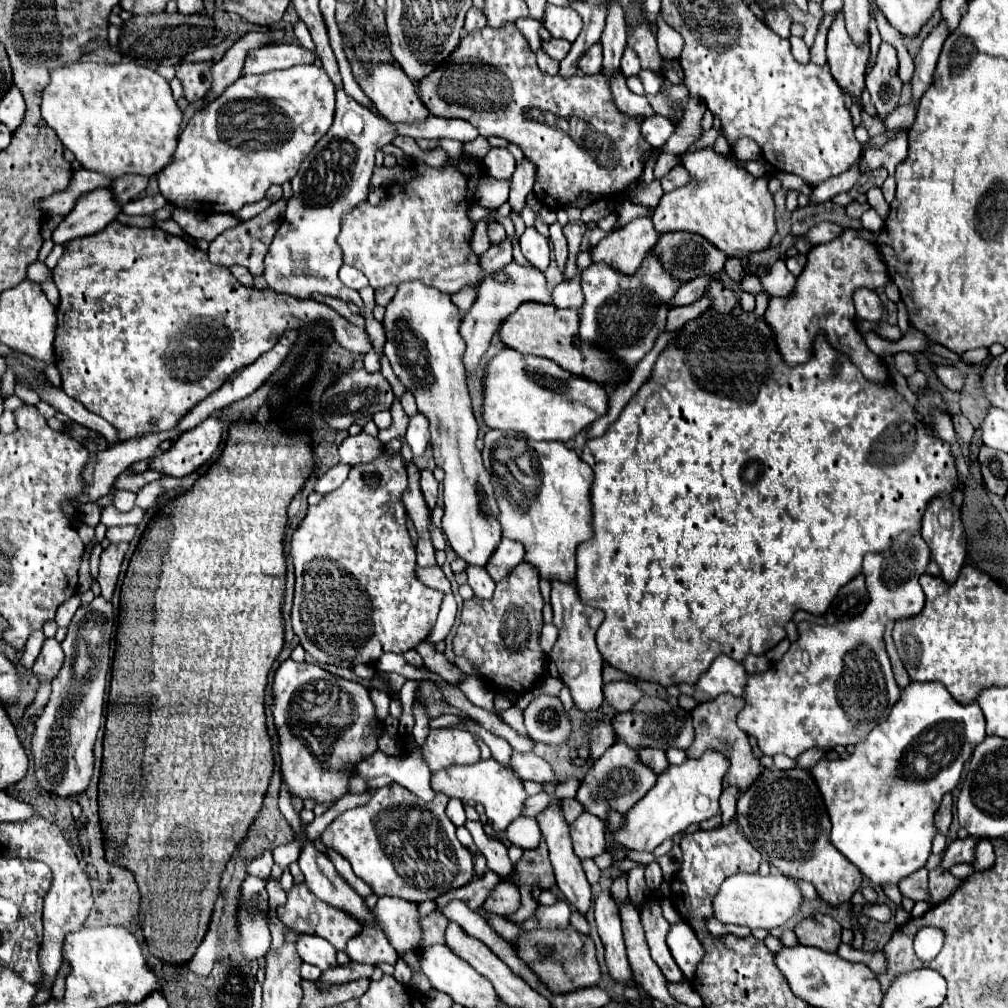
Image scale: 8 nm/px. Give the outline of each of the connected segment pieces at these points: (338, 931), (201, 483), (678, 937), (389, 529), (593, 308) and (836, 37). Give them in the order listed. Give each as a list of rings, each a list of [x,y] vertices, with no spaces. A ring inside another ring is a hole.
[[[296,883],[290,891],[288,891],[288,901],[286,905],[278,907],[278,917],[280,921],[298,931],[298,933],[308,933],[308,935],[318,935],[318,937],[324,937],[326,941],[330,941],[336,949],[344,949],[346,947],[346,941],[356,937],[360,931],[362,931],[362,923],[348,915],[344,909],[338,909],[338,907],[332,907],[330,903],[324,903],[322,899],[318,899],[306,883]]]
[[[240,421],[236,427],[230,427],[228,441],[222,457],[202,475],[194,487],[170,501],[146,527],[136,553],[128,565],[126,577],[122,581],[120,593],[120,627],[116,633],[116,653],[112,663],[112,685],[108,699],[108,717],[106,717],[106,735],[104,735],[104,759],[102,759],[102,775],[100,775],[100,823],[106,837],[106,855],[110,863],[124,863],[138,881],[142,893],[140,919],[144,929],[144,939],[148,951],[168,963],[188,963],[198,945],[202,943],[208,923],[214,911],[214,903],[218,899],[218,883],[224,871],[224,865],[232,857],[238,843],[244,839],[250,823],[256,819],[262,799],[266,795],[268,781],[272,777],[274,761],[272,761],[272,743],[266,725],[264,713],[264,697],[268,685],[268,673],[278,659],[284,647],[284,625],[282,625],[282,595],[284,595],[284,547],[282,537],[286,529],[286,511],[294,495],[304,487],[304,481],[310,477],[314,469],[314,459],[310,453],[310,439],[306,435],[286,437],[278,431],[276,423],[246,423]],[[140,741],[144,741],[142,765],[138,765],[136,773],[136,755],[140,755]],[[136,779],[140,785],[140,797],[136,799]]]
[[[684,921],[672,923],[668,937],[666,937],[666,943],[670,947],[674,961],[682,969],[684,977],[692,979],[698,961],[704,957],[704,949],[702,949],[698,937],[694,935],[694,931],[690,929],[690,925]]]
[[[386,449],[382,451],[380,457],[376,457],[374,461],[366,463],[366,465],[356,465],[350,469],[348,479],[342,483],[342,487],[338,487],[336,491],[328,493],[322,497],[322,501],[316,507],[310,507],[306,513],[306,519],[302,521],[302,525],[294,531],[292,535],[292,543],[290,543],[290,555],[292,555],[292,563],[294,563],[294,575],[296,575],[296,589],[294,589],[294,605],[292,605],[292,627],[294,633],[300,637],[300,645],[320,663],[320,665],[336,665],[336,667],[354,667],[358,663],[368,663],[374,665],[384,653],[392,651],[392,653],[406,653],[410,649],[414,649],[420,641],[424,641],[430,633],[430,629],[436,623],[436,615],[440,611],[444,593],[432,587],[426,587],[418,575],[416,575],[416,549],[410,541],[408,529],[406,529],[406,509],[400,501],[400,493],[408,487],[408,477],[406,477],[406,465],[400,457],[400,453],[388,453]]]
[[[650,251],[646,253],[642,265],[636,269],[636,273],[626,275],[618,269],[606,265],[606,263],[592,263],[582,271],[582,291],[584,291],[584,305],[580,309],[580,339],[586,343],[594,343],[608,355],[612,355],[618,363],[624,365],[626,371],[634,371],[634,367],[640,363],[640,359],[654,347],[660,333],[666,329],[666,319],[672,309],[672,297],[682,287],[682,281],[672,277],[656,259],[656,255]]]
[[[838,11],[828,29],[828,65],[840,87],[854,97],[860,97],[864,89],[868,57],[870,45],[856,45],[852,41],[844,25],[844,15]]]

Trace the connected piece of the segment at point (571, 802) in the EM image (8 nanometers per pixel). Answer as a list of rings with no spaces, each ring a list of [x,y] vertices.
[[[564,799],[562,801],[564,803],[564,817],[568,819],[568,823],[572,823],[580,813],[584,813],[584,807],[582,807],[582,803],[578,803],[576,799]]]

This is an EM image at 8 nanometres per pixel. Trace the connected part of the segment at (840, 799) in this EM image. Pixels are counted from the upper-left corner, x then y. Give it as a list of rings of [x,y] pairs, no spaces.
[[[910,683],[898,703],[892,707],[890,719],[872,729],[866,741],[858,743],[854,753],[846,759],[820,759],[812,767],[820,793],[824,797],[830,821],[832,821],[832,845],[846,855],[864,877],[874,885],[898,885],[902,879],[926,865],[932,853],[932,839],[936,831],[936,811],[942,795],[952,791],[958,781],[964,763],[972,755],[978,743],[986,737],[986,719],[978,705],[960,705],[948,695],[942,683]]]

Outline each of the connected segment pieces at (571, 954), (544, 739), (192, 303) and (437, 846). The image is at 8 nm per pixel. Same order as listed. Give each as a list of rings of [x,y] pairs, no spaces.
[[[574,927],[564,931],[528,931],[516,943],[512,943],[512,947],[516,947],[520,959],[526,961],[528,967],[554,993],[572,993],[600,983],[602,973],[596,959],[594,941],[588,935],[578,933]]]
[[[540,695],[530,701],[524,711],[524,725],[530,739],[546,745],[562,745],[572,733],[572,723],[566,717],[562,701],[550,695]]]
[[[112,221],[108,227],[104,227],[102,231],[88,235],[88,237],[80,237],[74,241],[66,243],[66,251],[60,257],[58,265],[54,267],[54,283],[60,291],[60,305],[56,309],[58,315],[58,325],[56,325],[56,339],[54,339],[54,361],[56,367],[60,371],[62,377],[62,391],[72,397],[78,399],[88,411],[100,415],[102,419],[106,419],[108,423],[112,423],[122,435],[124,439],[148,433],[148,431],[164,431],[164,429],[172,429],[172,425],[178,423],[178,419],[182,419],[182,415],[186,411],[190,411],[200,399],[208,397],[212,391],[220,389],[222,383],[236,371],[242,367],[252,365],[260,355],[264,355],[266,351],[270,351],[278,339],[288,331],[288,329],[304,329],[308,325],[314,323],[326,323],[332,329],[332,335],[336,339],[336,343],[352,353],[368,353],[372,351],[370,339],[366,335],[364,329],[354,327],[352,323],[348,323],[344,317],[340,317],[334,309],[330,309],[324,303],[318,303],[314,299],[292,299],[292,295],[284,295],[284,293],[276,293],[272,289],[256,289],[256,287],[244,287],[242,283],[238,283],[234,279],[234,275],[220,265],[214,265],[208,255],[204,251],[200,251],[198,247],[186,243],[182,237],[174,237],[164,233],[162,229],[138,229],[138,227],[130,227],[130,225],[122,225],[118,221]]]
[[[398,783],[386,785],[370,791],[370,801],[366,805],[348,809],[342,815],[338,815],[320,835],[320,839],[326,847],[346,857],[352,863],[354,873],[360,879],[364,879],[378,897],[390,895],[390,897],[402,897],[414,903],[422,903],[428,899],[436,899],[438,895],[448,893],[456,887],[462,887],[474,877],[472,855],[456,839],[456,827],[444,813],[446,803],[448,797],[444,793],[436,793],[434,801],[424,803],[422,799],[418,799]]]

